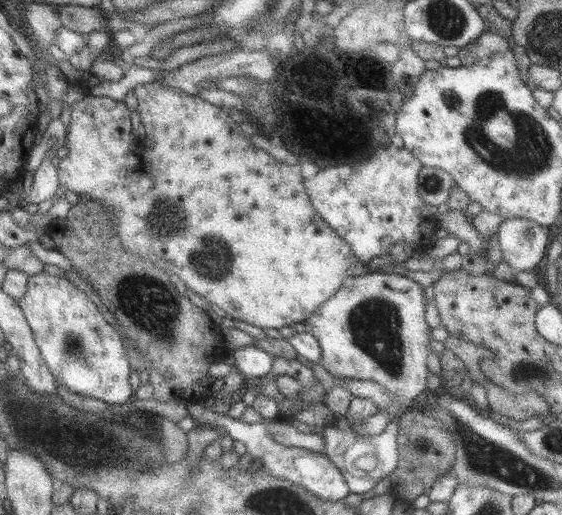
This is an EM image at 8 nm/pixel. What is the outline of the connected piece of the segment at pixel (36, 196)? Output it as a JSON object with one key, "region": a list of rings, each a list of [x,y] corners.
{"region":[[[45,152],[44,158],[34,171],[30,191],[23,195],[20,208],[24,208],[25,204],[38,204],[44,200],[50,200],[54,196],[54,192],[58,190],[59,180],[56,167],[50,163],[50,159],[51,156],[46,155]]]}

